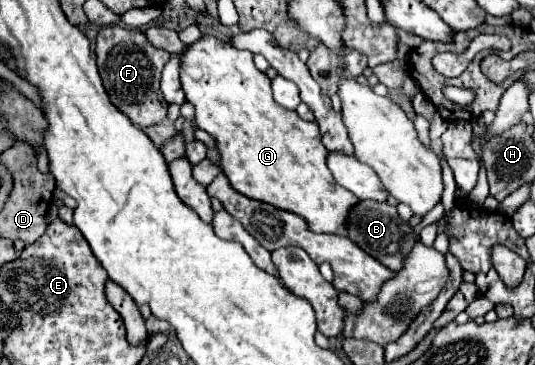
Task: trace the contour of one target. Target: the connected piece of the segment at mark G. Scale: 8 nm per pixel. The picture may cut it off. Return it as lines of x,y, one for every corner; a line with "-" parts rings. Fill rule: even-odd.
205,34
181,56
181,84
187,100
195,106
197,126
217,140
223,174
237,192
301,216
311,232
347,236
347,228
343,228
343,224
347,224
347,212
351,210
351,204
359,202
357,196
343,190
333,180
327,168
327,150
321,144
319,126
315,122
301,120
295,110
285,110
283,106
275,104
271,80
267,74
255,68
251,52
237,50
215,36

